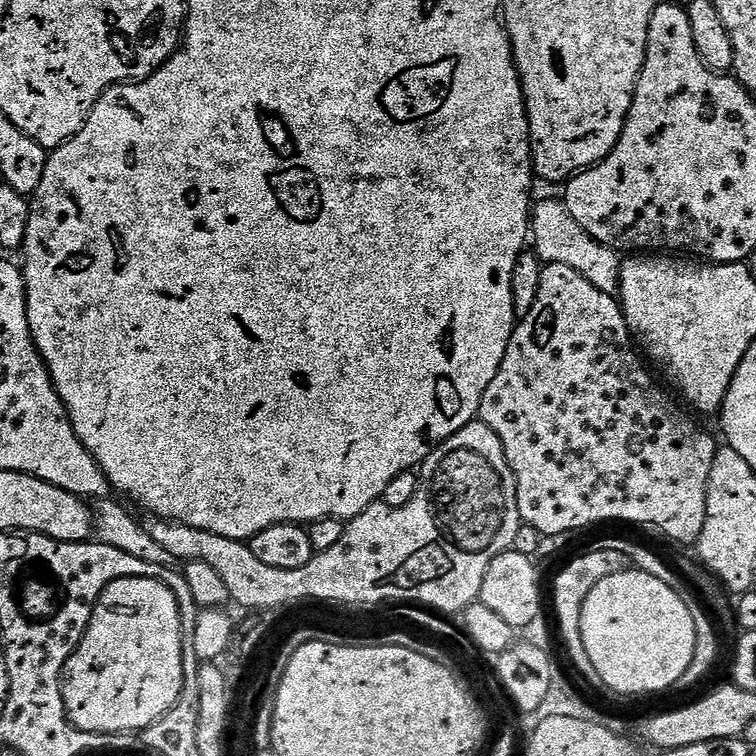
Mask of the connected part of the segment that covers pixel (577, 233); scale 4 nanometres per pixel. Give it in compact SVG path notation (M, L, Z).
M563 199L544 200L535 205L530 213L530 244L544 264L565 264L570 270L578 270L590 286L598 286L606 294L616 296L620 291L621 253L616 249L590 238L578 222L574 222L574 214L565 206Z

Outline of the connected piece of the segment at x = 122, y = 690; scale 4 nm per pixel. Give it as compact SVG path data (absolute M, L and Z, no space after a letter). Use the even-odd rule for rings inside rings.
M148 576L115 579L99 596L82 642L66 662L61 680L63 704L72 724L83 732L138 734L177 704L184 678L181 614L173 591Z

